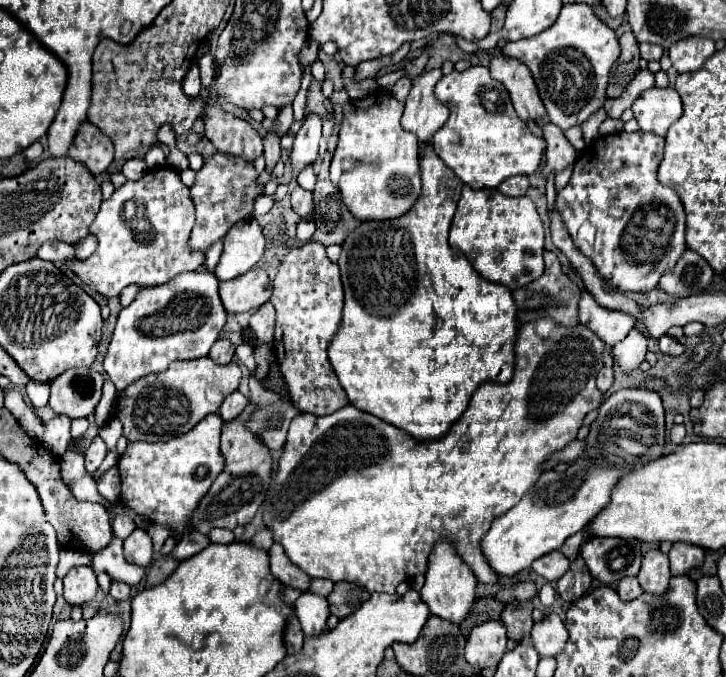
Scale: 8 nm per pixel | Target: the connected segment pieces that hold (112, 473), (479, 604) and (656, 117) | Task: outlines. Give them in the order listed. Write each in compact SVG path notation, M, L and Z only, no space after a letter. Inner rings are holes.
M115 466L101 476L101 480L99 480L97 486L99 486L99 494L105 500L119 502L119 498L121 498L121 480L119 480L119 474L117 474Z
M493 596L489 598L477 598L475 602L475 608L471 610L467 622L463 622L459 628L463 630L465 636L469 636L469 632L479 626L479 624L485 624L489 620L499 620L501 618L501 612L503 612L503 604L501 602L495 602Z
M649 88L633 104L633 114L643 132L665 136L669 126L681 118L681 98L675 88Z

